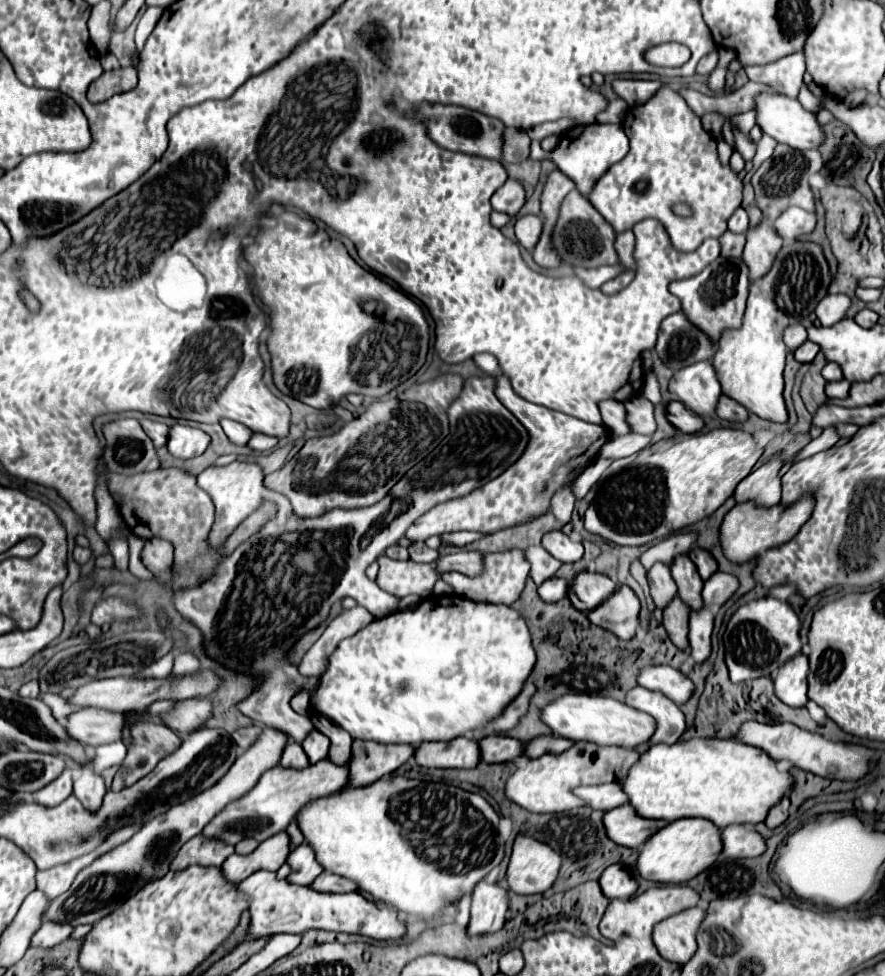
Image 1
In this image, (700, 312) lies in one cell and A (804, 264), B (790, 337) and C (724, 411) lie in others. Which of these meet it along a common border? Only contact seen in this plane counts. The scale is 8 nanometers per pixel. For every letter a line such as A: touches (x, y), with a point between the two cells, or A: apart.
A: touches (742, 316)
B: apart
C: apart

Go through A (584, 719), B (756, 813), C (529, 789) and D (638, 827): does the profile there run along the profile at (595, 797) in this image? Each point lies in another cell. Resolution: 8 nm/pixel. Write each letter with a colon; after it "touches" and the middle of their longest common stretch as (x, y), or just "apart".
A: apart
B: touches (625, 792)
C: touches (590, 784)
D: touches (616, 807)

